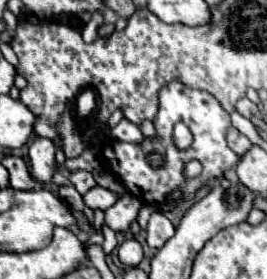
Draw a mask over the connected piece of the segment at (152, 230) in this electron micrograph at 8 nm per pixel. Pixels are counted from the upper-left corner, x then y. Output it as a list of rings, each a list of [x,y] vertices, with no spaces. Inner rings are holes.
[[[155,211],[149,219],[149,225],[147,225],[147,243],[149,243],[149,247],[161,249],[167,243],[167,239],[173,237],[173,233],[175,233],[175,227],[171,225],[171,221],[163,213]]]

